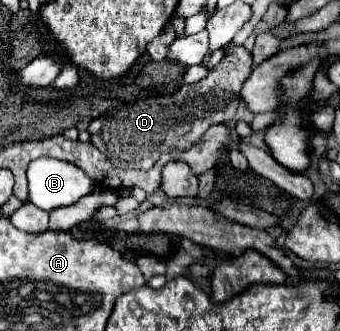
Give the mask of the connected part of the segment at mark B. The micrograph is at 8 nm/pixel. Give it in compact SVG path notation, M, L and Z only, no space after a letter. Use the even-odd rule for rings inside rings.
M36 158L28 166L28 190L28 200L34 206L52 210L78 202L94 190L94 182L70 162Z

